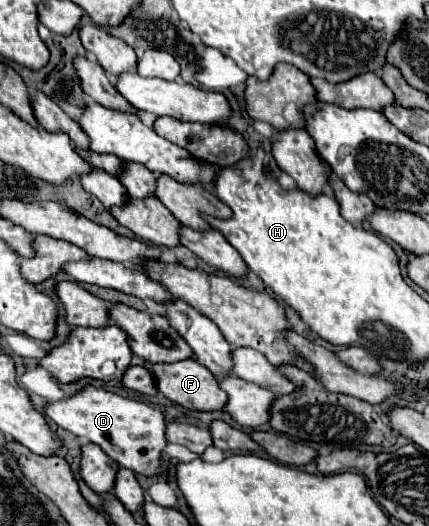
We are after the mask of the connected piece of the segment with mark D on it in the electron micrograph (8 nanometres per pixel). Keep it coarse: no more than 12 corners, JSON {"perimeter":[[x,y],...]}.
{"perimeter":[[88,384],[44,414],[120,466],[154,476],[158,408]]}

